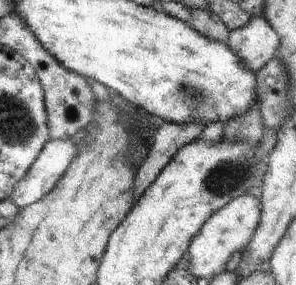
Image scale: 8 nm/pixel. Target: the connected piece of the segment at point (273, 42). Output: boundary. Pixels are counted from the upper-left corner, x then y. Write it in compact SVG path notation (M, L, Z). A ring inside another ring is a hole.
M251 17L246 26L229 31L227 43L250 72L258 72L280 48L278 33L262 17Z

